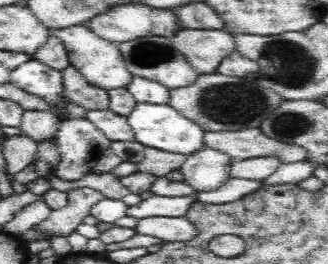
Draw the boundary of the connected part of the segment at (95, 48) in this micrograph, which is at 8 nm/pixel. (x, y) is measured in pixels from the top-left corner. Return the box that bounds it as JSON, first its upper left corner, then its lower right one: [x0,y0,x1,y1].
[50,24,133,90]

